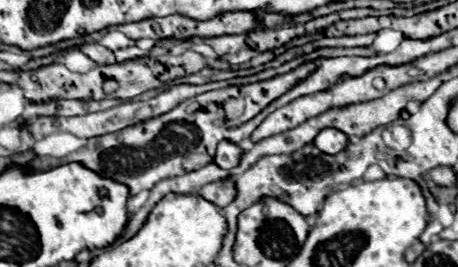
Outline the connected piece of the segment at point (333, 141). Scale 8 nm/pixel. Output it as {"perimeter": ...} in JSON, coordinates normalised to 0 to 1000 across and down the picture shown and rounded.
{"perimeter":[[[707,483],[694,498],[694,513],[686,521],[686,543],[703,566],[703,573],[716,573],[716,581],[734,581],[742,566],[755,558],[760,543],[760,513],[738,491],[738,483]]]}

